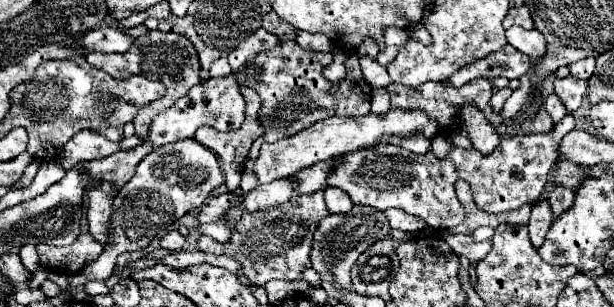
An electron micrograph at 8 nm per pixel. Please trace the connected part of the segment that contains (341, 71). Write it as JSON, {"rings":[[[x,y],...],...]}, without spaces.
{"rings":[[[336,51],[336,53],[334,53],[334,63],[324,69],[324,75],[326,75],[328,81],[332,81],[332,83],[342,81],[342,77],[346,75],[346,69],[344,69],[344,59],[346,59],[346,55],[348,55],[348,53],[344,53],[344,51]]]}

